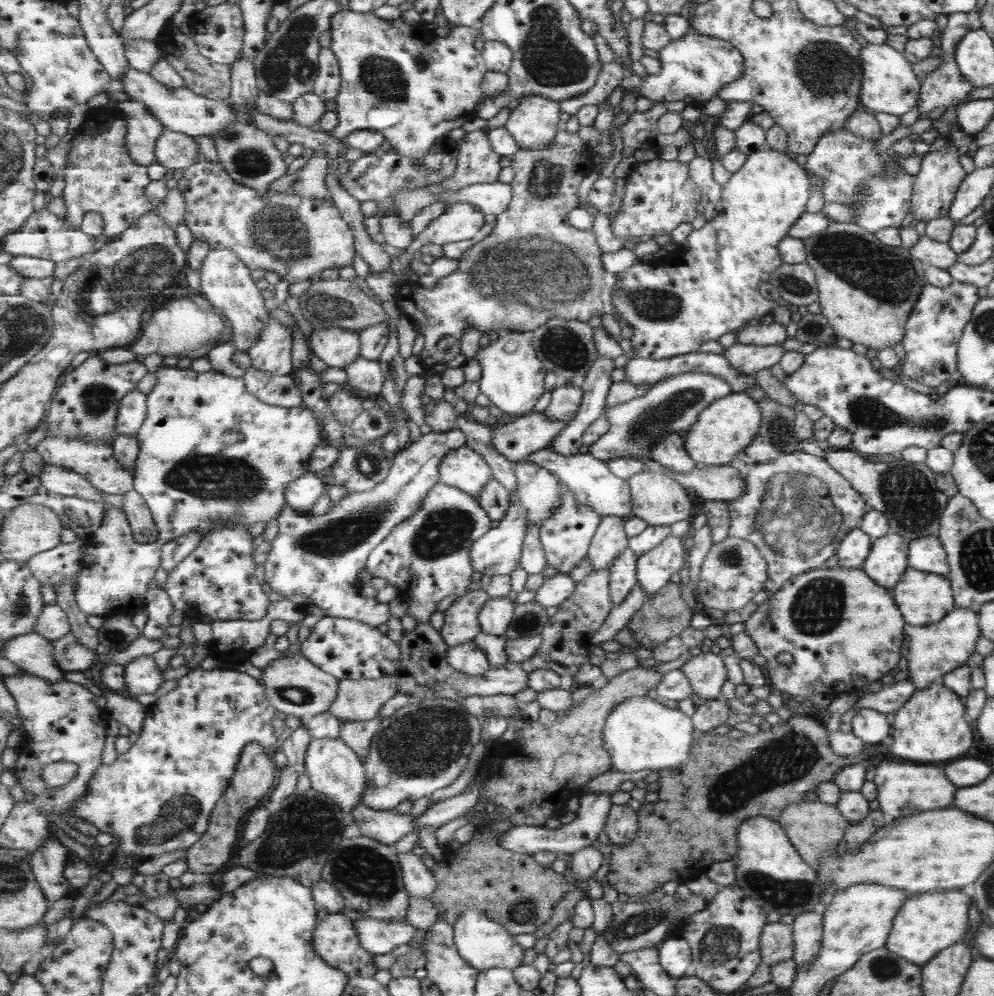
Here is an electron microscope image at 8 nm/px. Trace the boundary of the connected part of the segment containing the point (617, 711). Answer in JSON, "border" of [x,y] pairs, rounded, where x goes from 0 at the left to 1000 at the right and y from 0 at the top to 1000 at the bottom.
{"border":[[[638,699],[629,702],[610,721],[609,752],[615,757],[617,772],[635,776],[644,773],[681,773],[697,758],[697,724],[685,713],[671,711],[662,701]]]}

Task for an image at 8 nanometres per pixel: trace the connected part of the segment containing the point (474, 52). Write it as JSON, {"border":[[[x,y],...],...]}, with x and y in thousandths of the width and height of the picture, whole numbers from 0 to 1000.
{"border":[[[343,9],[335,18],[332,24],[333,41],[332,47],[336,49],[336,53],[340,57],[341,65],[344,70],[344,88],[340,97],[337,99],[339,102],[338,111],[341,115],[341,124],[337,128],[337,131],[331,132],[337,139],[343,140],[347,143],[347,140],[357,132],[381,132],[385,134],[388,141],[393,145],[401,155],[416,159],[419,164],[422,165],[437,145],[448,135],[446,133],[446,124],[468,124],[472,120],[478,120],[479,108],[481,104],[485,102],[486,98],[489,98],[485,89],[485,84],[489,78],[490,64],[484,56],[484,51],[478,48],[478,40],[480,36],[484,34],[483,25],[476,27],[463,27],[457,26],[453,29],[452,34],[449,37],[438,35],[437,31],[430,29],[426,25],[413,25],[406,23],[402,17],[395,21],[385,20],[377,16],[374,12],[357,12],[353,9]]]}

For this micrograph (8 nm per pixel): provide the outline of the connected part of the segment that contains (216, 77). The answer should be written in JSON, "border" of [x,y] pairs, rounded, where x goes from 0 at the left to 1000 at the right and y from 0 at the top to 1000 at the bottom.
{"border":[[[169,24],[167,30],[157,42],[161,46],[163,57],[187,80],[188,88],[194,90],[196,94],[207,96],[214,100],[231,100],[234,66],[220,64],[208,59],[207,56],[200,52],[198,43],[182,33],[180,26],[174,27]]]}

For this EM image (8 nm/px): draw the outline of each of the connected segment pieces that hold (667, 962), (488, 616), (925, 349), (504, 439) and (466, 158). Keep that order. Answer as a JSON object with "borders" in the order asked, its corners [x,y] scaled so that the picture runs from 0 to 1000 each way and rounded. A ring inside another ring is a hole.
{"borders":[[[[688,941],[669,943],[662,955],[667,972],[679,983],[695,977],[695,951]]],[[[494,599],[482,615],[486,636],[509,639],[517,621],[519,606],[511,599]]],[[[959,281],[951,289],[932,284],[910,321],[910,333],[905,343],[910,355],[901,371],[912,380],[937,389],[955,381],[962,371],[963,344],[983,301],[983,289],[979,287]]],[[[548,414],[518,420],[508,428],[496,429],[496,446],[513,463],[524,463],[528,458],[544,451],[554,451],[553,446],[571,429],[572,422],[555,422]]],[[[490,131],[469,134],[461,144],[461,168],[458,175],[442,185],[430,187],[437,196],[459,192],[475,185],[502,182],[504,156],[498,153]]]]}

